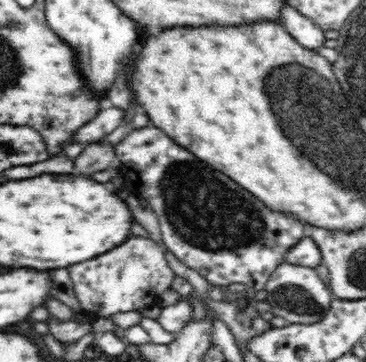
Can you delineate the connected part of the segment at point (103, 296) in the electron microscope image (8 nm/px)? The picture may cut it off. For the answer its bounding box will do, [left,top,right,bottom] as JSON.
[68,238,175,325]

